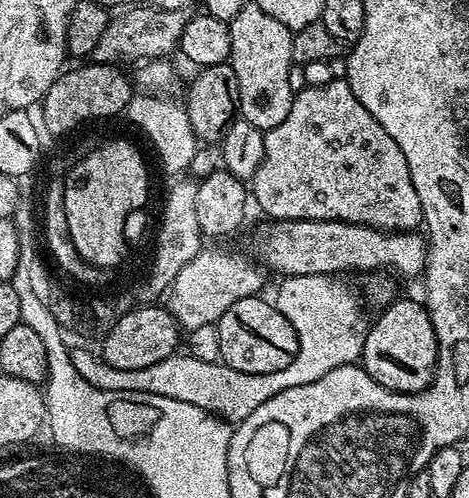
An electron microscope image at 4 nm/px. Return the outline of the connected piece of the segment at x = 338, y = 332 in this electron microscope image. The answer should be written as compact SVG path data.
M289 275L281 278L276 291L276 308L294 325L298 333L298 353L286 369L274 373L247 375L224 365L210 361L198 361L198 357L177 353L150 365L146 369L114 369L105 366L102 386L107 391L133 391L154 393L158 397L174 397L174 401L186 401L186 405L198 405L198 409L218 415L229 424L242 422L262 401L270 401L282 389L294 389L294 385L310 385L318 377L326 377L330 369L338 369L347 363L356 363L364 354L364 334L369 320L364 320L364 307L360 299L334 275Z

